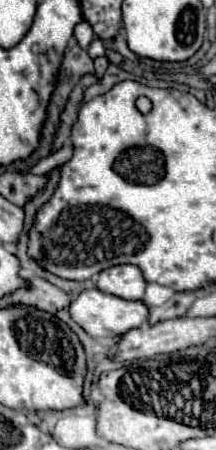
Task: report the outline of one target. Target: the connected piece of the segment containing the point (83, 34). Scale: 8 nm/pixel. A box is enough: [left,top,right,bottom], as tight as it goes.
[74,22,94,48]

